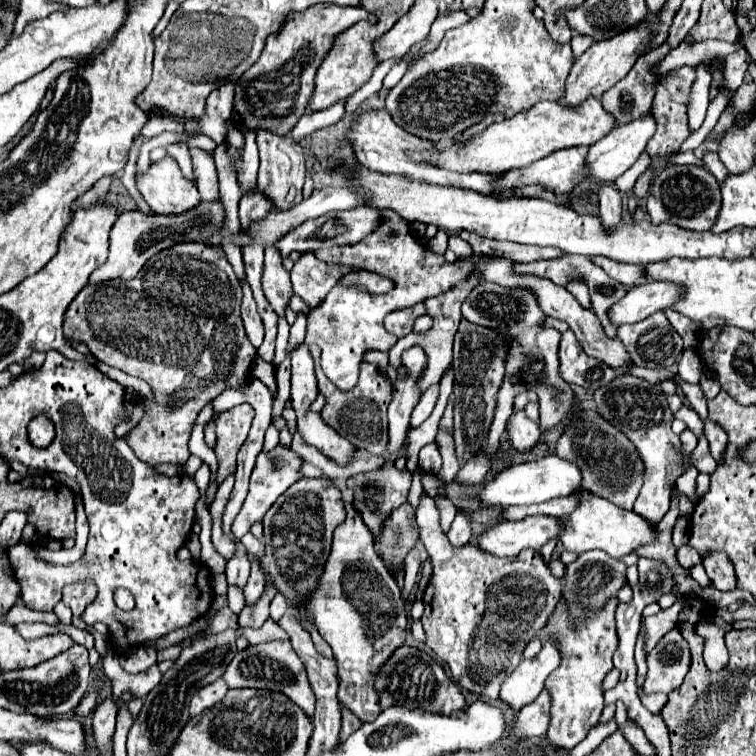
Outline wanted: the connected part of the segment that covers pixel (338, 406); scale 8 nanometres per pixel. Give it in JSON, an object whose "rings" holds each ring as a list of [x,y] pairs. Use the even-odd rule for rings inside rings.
{"rings":[[[309,345],[309,350],[314,360],[318,391],[325,395],[325,407],[321,411],[323,421],[341,437],[349,439],[357,449],[369,451],[373,455],[383,455],[387,445],[387,405],[393,399],[393,383],[377,365],[363,363],[357,387],[351,391],[341,391],[323,375],[320,365],[321,349],[317,345]]]}

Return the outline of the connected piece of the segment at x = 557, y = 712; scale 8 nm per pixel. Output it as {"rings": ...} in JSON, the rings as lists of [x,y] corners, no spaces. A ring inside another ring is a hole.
{"rings":[[[609,599],[603,611],[589,613],[583,623],[571,625],[565,613],[565,603],[561,601],[543,629],[541,639],[553,637],[559,643],[561,655],[563,655],[561,667],[555,669],[545,681],[545,687],[551,691],[551,699],[553,699],[553,711],[551,711],[553,717],[547,731],[547,737],[553,745],[571,749],[587,737],[591,727],[599,723],[599,717],[603,711],[601,681],[607,675],[607,671],[613,667],[611,657],[617,649],[617,633],[615,633],[617,605],[619,605],[619,599]]]}

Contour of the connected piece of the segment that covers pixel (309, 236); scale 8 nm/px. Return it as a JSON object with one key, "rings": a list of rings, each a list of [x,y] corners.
{"rings":[[[357,207],[357,209],[349,209],[349,211],[333,211],[331,215],[323,215],[313,221],[305,221],[295,231],[291,231],[291,235],[295,233],[295,251],[305,253],[305,251],[317,251],[321,247],[353,245],[353,243],[361,241],[367,233],[371,233],[377,227],[377,221],[379,221],[377,209],[365,209],[365,207]]]}

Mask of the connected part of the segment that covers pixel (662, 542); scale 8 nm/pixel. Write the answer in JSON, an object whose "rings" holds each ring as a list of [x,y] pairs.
{"rings":[[[673,489],[673,497],[671,499],[671,509],[667,511],[667,515],[659,521],[659,537],[657,541],[645,545],[645,547],[639,547],[635,549],[635,553],[639,557],[647,557],[647,559],[655,559],[659,563],[665,563],[671,573],[673,574],[683,574],[686,577],[691,577],[688,569],[683,568],[676,557],[676,549],[673,549],[671,545],[671,529],[675,525],[675,519],[677,519],[677,505],[679,505],[679,493],[678,489]]]}

